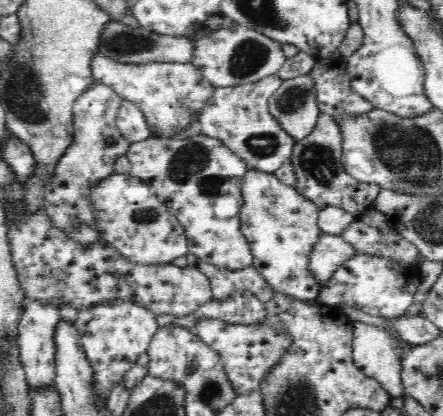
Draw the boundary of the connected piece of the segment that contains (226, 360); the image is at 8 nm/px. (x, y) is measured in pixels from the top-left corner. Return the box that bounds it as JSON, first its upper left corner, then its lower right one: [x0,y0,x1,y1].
[196,318,293,396]

